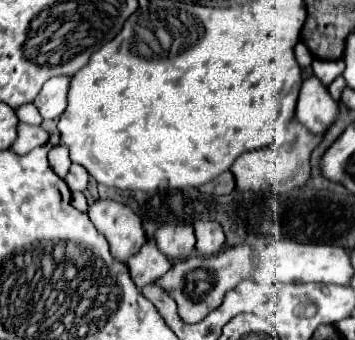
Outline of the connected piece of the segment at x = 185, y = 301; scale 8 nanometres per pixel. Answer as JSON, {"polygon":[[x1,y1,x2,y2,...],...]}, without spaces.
{"polygon":[[239,244,239,246,225,248,217,256,207,256,207,258,193,256,193,258,181,260,181,262,173,264,171,270,163,278,157,280,157,284,173,296,173,300,179,306,179,316,187,324,195,324,195,322,201,322,211,310,219,308,225,294,229,290,233,290,241,280,249,278,249,274,253,270,255,270,253,248,247,244]]}

